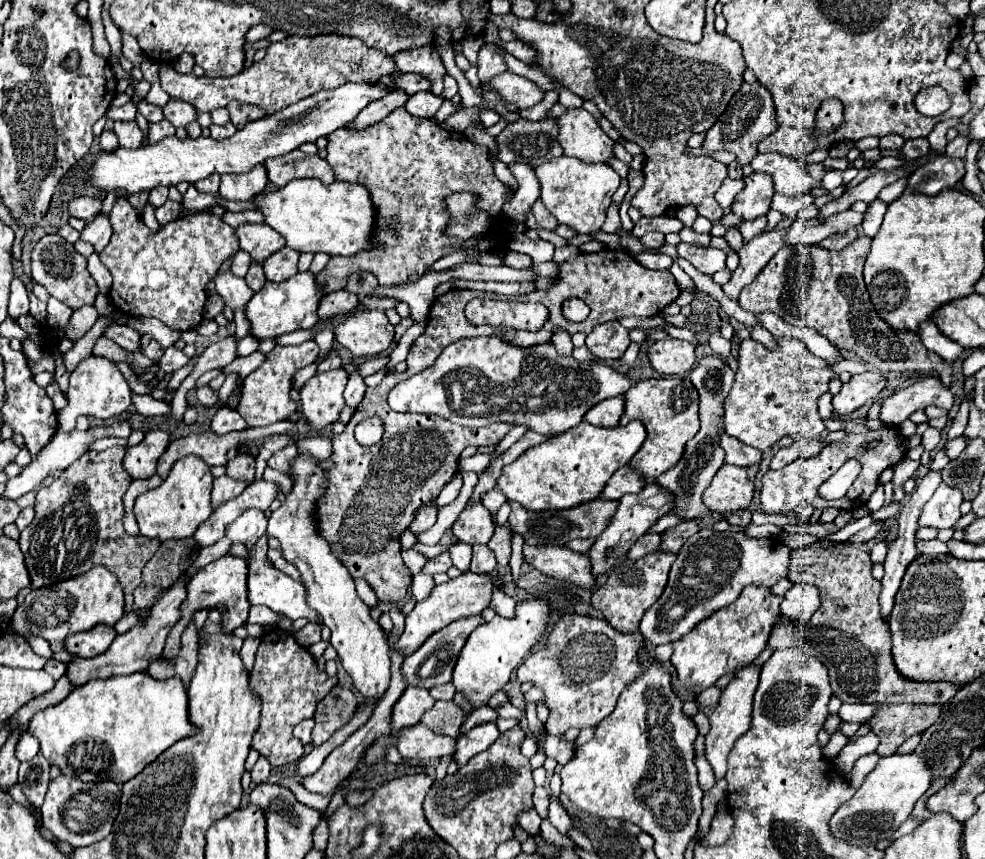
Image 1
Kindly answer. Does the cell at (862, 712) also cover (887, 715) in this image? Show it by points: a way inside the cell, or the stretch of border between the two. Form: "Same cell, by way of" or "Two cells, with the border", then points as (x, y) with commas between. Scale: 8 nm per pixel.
Two cells, with the border (867, 723), (876, 713), (876, 710), (883, 705), (904, 703), (917, 704), (918, 706), (937, 705), (937, 707), (941, 707)

